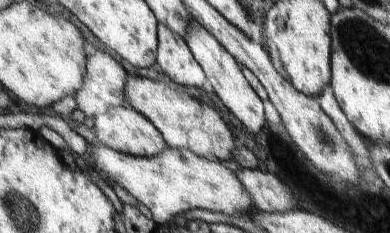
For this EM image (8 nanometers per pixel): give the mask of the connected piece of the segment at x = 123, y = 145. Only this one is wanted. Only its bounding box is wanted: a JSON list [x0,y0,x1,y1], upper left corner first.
[92,105,166,157]

